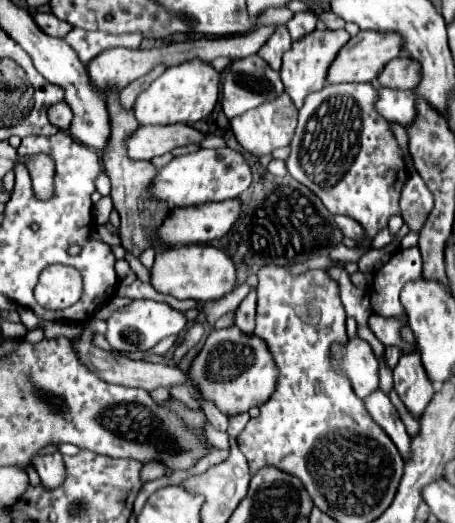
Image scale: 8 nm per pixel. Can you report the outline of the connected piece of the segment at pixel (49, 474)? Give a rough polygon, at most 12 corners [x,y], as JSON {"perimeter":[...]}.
{"perimeter":[[60,453],[38,455],[34,469],[46,487],[64,481]]}

